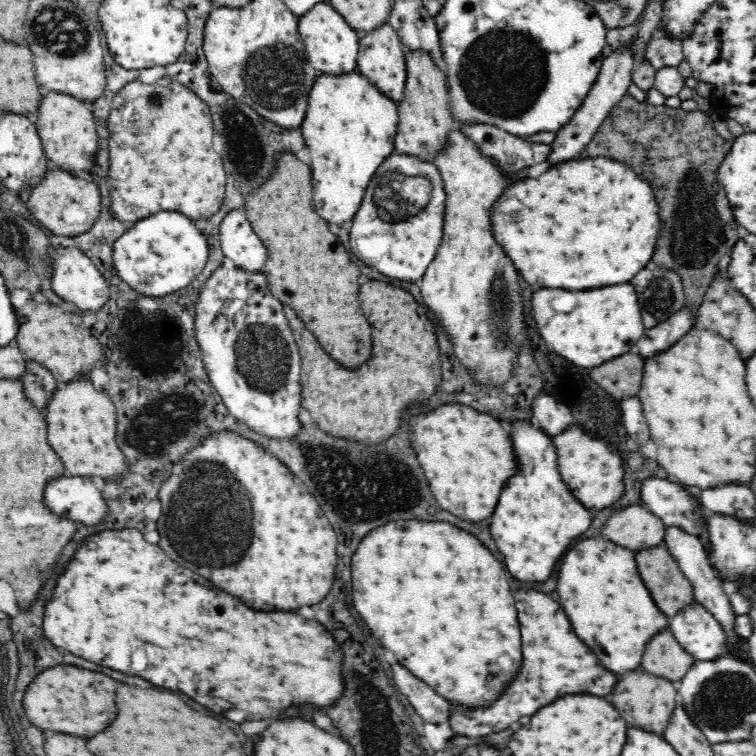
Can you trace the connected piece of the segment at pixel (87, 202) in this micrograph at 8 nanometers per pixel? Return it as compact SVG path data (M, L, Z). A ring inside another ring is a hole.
M51 166L38 186L30 192L27 207L35 221L56 236L80 236L88 232L100 218L100 190L96 184L84 182L71 173Z

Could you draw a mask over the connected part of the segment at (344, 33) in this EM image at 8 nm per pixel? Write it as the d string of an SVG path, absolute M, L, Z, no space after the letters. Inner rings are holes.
M328 2L316 4L304 16L298 18L299 32L307 52L308 61L321 74L342 76L355 72L358 52L360 52L360 33L348 26L348 23L332 8Z

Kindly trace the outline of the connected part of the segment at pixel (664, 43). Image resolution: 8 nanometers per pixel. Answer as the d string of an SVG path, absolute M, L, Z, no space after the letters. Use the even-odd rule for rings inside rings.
M656 31L647 44L645 58L655 69L677 67L683 61L681 46L682 41L672 41L662 31Z

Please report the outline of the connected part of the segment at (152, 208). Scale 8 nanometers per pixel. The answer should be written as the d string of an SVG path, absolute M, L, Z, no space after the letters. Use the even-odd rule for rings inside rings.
M170 75L158 77L158 80L152 84L144 83L138 78L125 84L114 95L112 110L108 118L108 128L110 128L110 186L112 186L110 194L112 194L112 210L114 210L116 218L120 218L120 220L140 220L140 218L146 218L146 216L156 214L160 210L176 210L176 212L182 212L182 214L186 214L194 220L200 220L200 218L212 218L220 210L220 206L224 202L226 172L224 172L220 154L216 154L212 150L212 134L214 134L212 118L212 113L210 113L206 101L202 102L190 87L186 87L180 82L174 82ZM142 100L148 104L148 108L142 108Z

